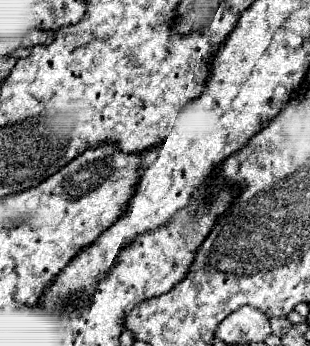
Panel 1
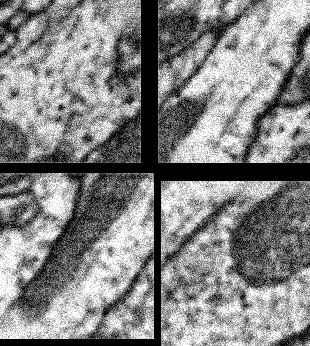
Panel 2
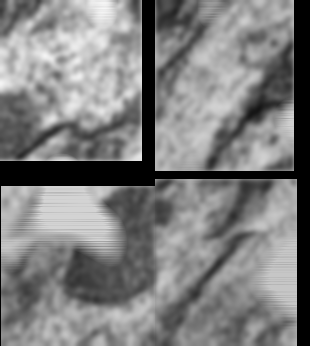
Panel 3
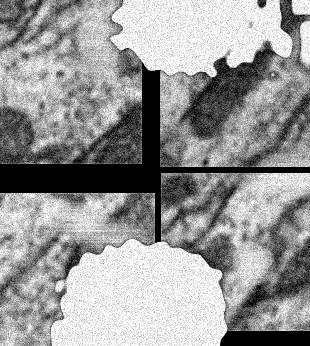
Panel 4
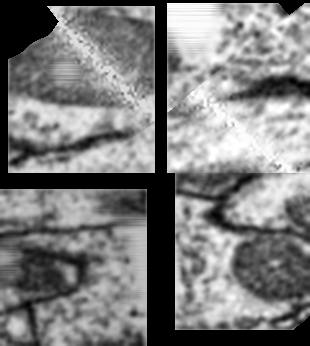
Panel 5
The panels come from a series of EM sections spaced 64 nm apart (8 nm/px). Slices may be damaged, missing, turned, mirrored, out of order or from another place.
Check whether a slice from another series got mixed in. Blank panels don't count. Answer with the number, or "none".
none

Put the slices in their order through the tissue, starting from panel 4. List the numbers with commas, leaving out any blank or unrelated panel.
4, 2, 5, 3, 1

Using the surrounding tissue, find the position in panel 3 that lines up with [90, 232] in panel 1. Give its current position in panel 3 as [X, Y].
[223, 225]

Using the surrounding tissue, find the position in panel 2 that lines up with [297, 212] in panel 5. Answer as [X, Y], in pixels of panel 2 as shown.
[28, 208]

